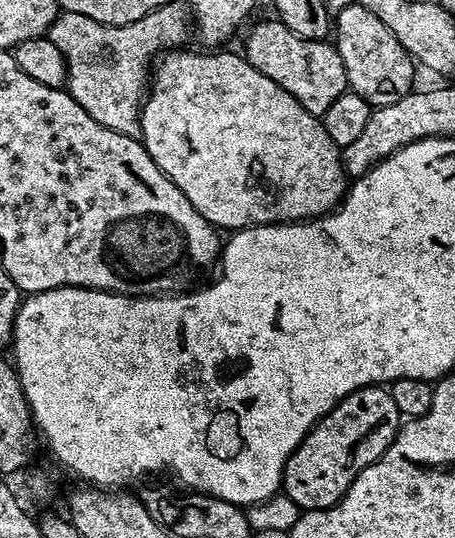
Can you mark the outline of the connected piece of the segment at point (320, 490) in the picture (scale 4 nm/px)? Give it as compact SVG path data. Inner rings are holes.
M385 386L361 387L344 397L304 437L304 441L288 457L282 474L281 490L303 511L315 511L338 503L352 485L354 478L368 465L372 465L388 449L396 437L400 416L393 394Z

